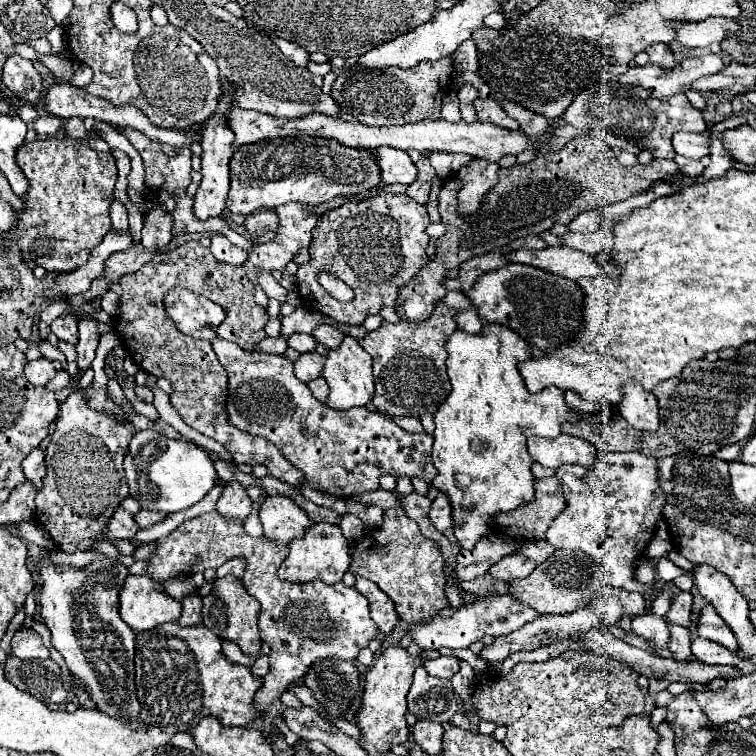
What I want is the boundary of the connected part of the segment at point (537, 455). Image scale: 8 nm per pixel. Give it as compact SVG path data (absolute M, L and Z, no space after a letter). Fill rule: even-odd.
M560 434L556 438L528 438L528 450L530 456L552 470L558 470L562 464L580 464L584 468L594 466L596 460L596 448L576 436Z

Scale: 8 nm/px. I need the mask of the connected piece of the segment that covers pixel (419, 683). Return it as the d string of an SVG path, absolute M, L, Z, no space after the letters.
M424 666L414 672L414 680L408 692L408 710L420 720L428 718L432 722L450 722L458 712L458 698L450 680L432 678Z

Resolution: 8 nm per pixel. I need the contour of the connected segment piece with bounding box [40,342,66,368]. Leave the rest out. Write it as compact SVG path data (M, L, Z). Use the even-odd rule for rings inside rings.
M44 342L44 344L40 344L40 350L42 350L42 356L44 358L48 358L48 360L60 360L62 368L66 368L66 356L58 350L58 346Z

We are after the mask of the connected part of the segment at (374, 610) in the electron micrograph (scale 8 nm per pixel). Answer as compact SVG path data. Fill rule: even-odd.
M364 578L356 580L356 590L368 598L368 602L370 602L370 616L376 622L376 626L384 634L390 634L392 628L398 622L398 614L394 610L394 602L374 582L364 580Z

